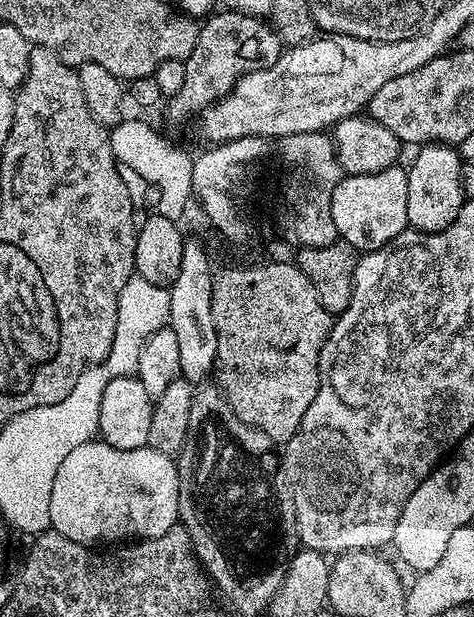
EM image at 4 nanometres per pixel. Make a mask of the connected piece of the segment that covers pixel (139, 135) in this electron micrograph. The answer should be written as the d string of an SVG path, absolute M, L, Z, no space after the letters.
M125 117L110 130L110 143L113 156L119 165L129 166L137 172L151 187L158 188L160 198L157 213L175 221L182 216L192 200L192 168L194 161L191 154L166 142L146 121Z

